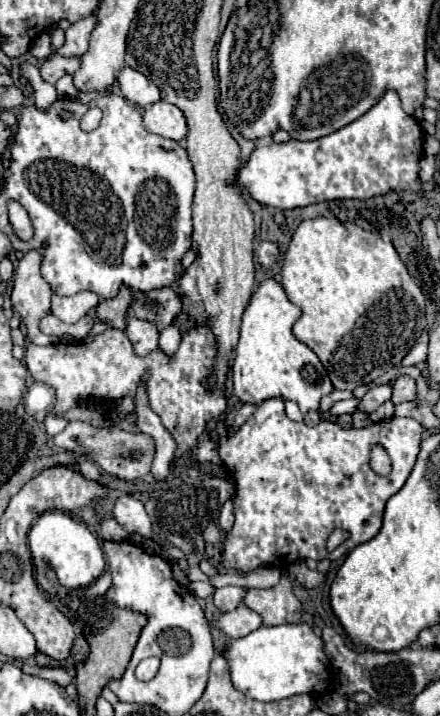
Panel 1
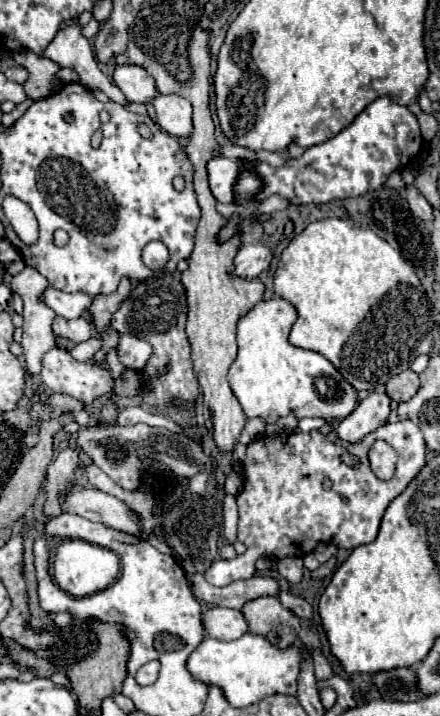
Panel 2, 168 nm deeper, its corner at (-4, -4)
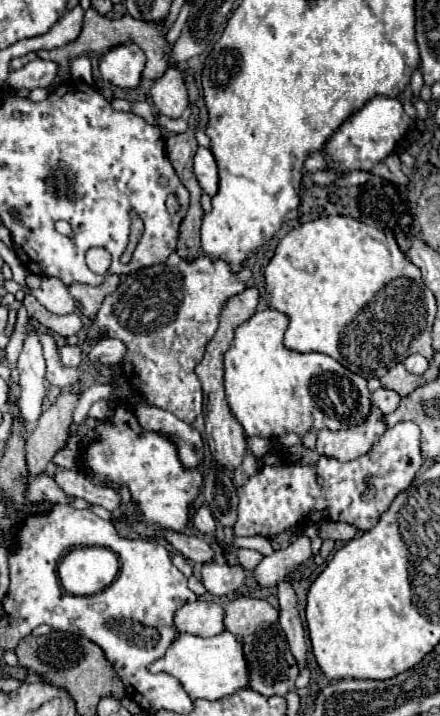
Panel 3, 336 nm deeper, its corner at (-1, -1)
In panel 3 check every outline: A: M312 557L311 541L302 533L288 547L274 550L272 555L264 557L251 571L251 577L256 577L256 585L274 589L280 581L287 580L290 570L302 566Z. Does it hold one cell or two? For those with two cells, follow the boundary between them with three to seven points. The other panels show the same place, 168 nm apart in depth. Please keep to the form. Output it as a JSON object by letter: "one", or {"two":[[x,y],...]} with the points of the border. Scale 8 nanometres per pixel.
{"A":"one"}

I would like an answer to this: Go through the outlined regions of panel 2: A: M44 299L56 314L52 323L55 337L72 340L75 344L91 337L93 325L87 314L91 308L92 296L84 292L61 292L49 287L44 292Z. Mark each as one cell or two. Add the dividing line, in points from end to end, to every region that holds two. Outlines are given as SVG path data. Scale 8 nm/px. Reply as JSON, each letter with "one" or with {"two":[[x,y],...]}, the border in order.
{"A":{"two":[[56,316],[61,315],[68,319],[80,315],[86,316]]}}

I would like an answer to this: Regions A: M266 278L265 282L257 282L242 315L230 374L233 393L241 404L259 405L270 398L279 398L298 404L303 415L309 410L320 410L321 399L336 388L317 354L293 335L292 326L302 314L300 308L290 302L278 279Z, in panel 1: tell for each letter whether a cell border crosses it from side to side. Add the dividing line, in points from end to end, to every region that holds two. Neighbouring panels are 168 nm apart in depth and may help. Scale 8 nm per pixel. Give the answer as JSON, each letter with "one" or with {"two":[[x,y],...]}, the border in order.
{"A":"one"}

